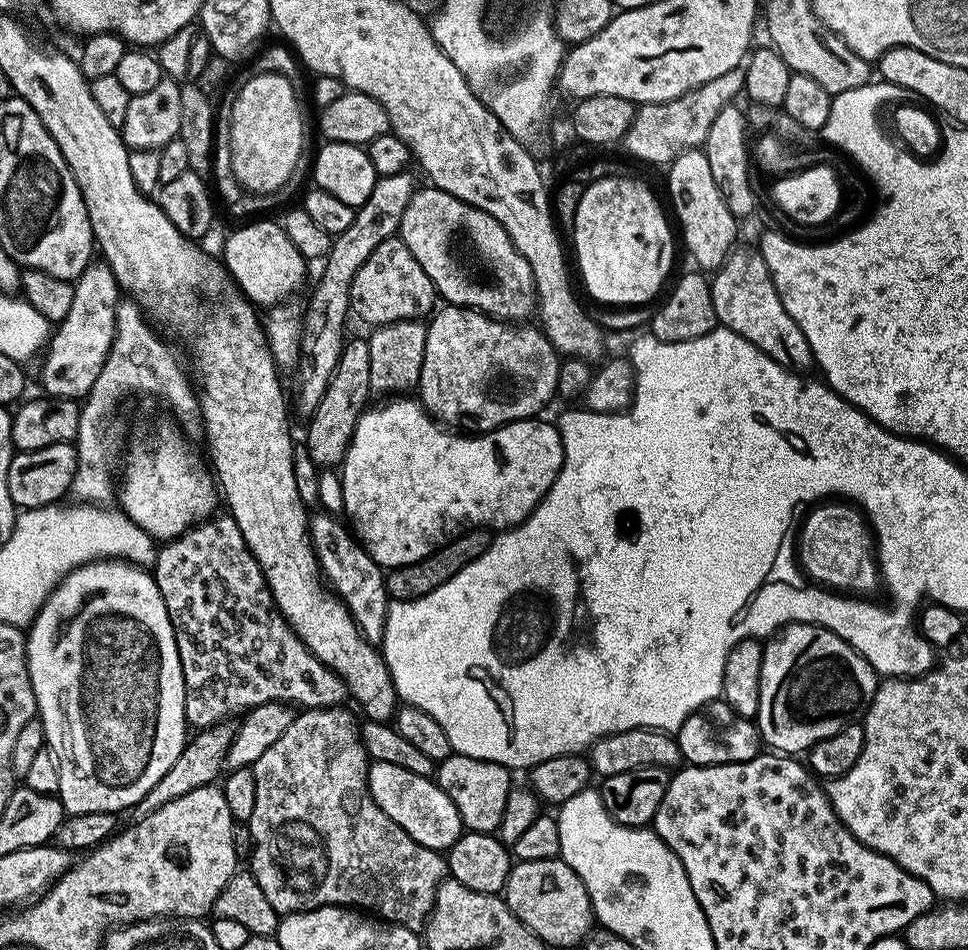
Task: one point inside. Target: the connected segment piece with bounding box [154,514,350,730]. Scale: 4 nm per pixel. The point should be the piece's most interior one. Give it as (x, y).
(238, 652)

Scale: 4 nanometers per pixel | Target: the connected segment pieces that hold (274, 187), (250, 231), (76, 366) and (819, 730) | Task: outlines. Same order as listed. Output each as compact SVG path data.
M278 74L249 75L248 81L235 93L232 106L233 125L230 135L230 150L233 158L233 172L245 193L277 193L290 179L298 158L306 150L304 144L304 116L300 113L301 97Z
M256 218L241 223L228 236L224 244L222 263L237 288L253 305L275 306L283 303L304 284L304 255L286 238L283 223L276 224L270 218Z
M93 262L74 281L74 302L70 314L55 325L43 353L44 365L40 368L40 384L49 397L57 400L75 400L87 397L88 392L98 382L102 366L110 354L112 339L116 333L116 306L122 299L122 289L110 266L103 262Z
M785 624L764 644L764 657L762 658L762 678L760 679L760 701L758 702L758 714L754 717L754 723L760 730L761 741L765 745L768 744L769 749L775 750L780 754L804 754L808 749L813 748L818 742L822 742L822 738L830 738L830 734L838 734L838 730L842 730L847 724L855 724L863 721L865 714L868 713L870 702L874 702L874 694L878 683L878 674L870 666L870 662L866 662L866 658L862 658L862 654L858 654L851 648L846 641L838 638L838 634L834 634L826 626L818 624Z

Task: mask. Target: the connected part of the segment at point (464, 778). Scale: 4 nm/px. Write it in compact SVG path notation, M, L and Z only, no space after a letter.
M453 754L439 761L434 768L434 779L458 806L458 814L462 818L465 829L470 832L495 833L502 822L502 810L506 810L506 798L514 786L513 773L500 764L489 760L479 760L469 756Z

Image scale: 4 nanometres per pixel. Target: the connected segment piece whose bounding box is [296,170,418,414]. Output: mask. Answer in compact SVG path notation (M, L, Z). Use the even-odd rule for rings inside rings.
M405 170L377 179L374 190L370 190L370 198L366 198L364 205L356 209L350 227L333 239L332 248L323 261L324 269L312 292L312 301L308 304L309 312L307 308L300 341L300 389L296 392L296 404L304 414L311 414L318 402L322 402L322 394L326 394L326 386L338 366L338 358L346 343L344 323L350 317L350 286L354 282L354 274L383 240L393 239L399 233L402 216L406 214L412 196L418 191L418 183L410 173Z

